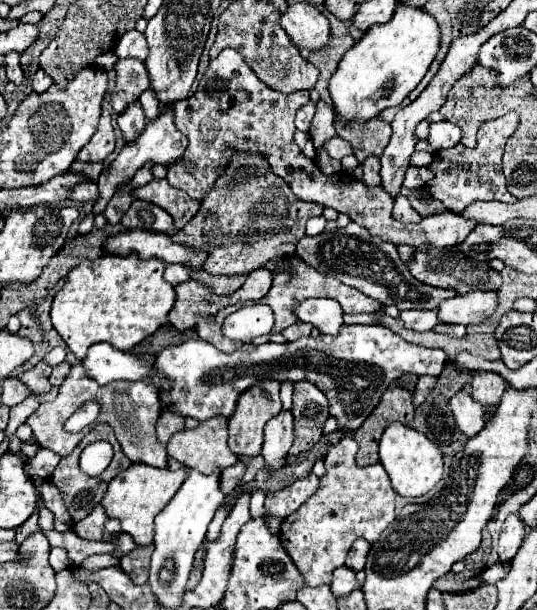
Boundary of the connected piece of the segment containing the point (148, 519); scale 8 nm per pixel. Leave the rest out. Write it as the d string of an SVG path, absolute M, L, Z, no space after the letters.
M131 464L131 468L123 470L117 478L111 480L105 498L101 500L107 518L115 518L121 522L121 532L133 536L137 546L149 546L153 542L153 520L165 508L165 502L177 494L181 482L185 482L187 470L179 468L177 472L159 470L147 464Z

